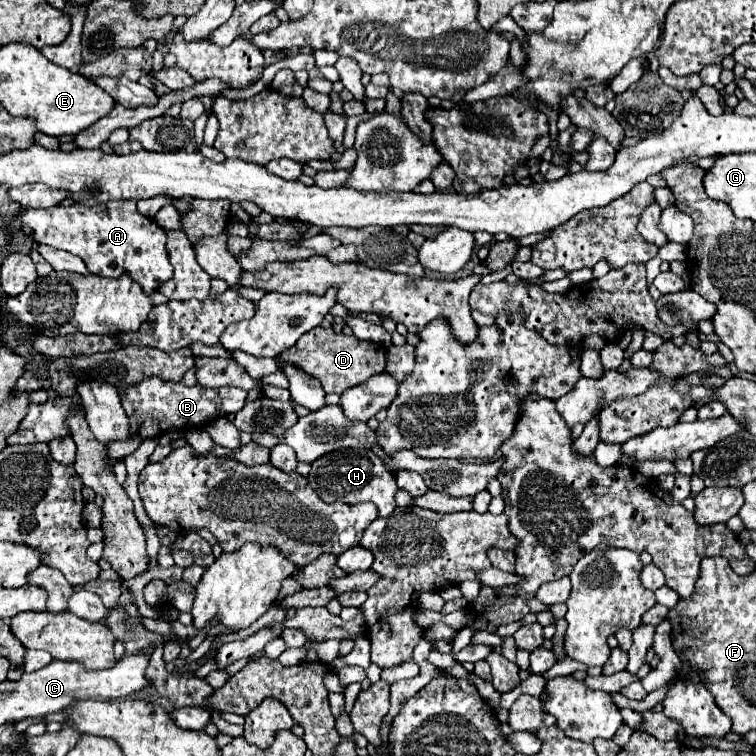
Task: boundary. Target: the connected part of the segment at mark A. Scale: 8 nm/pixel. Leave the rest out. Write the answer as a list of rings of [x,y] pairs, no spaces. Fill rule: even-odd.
[[[103,203],[97,207],[67,205],[51,209],[23,209],[15,215],[21,223],[21,231],[31,237],[31,241],[41,245],[51,245],[55,249],[69,251],[83,259],[93,275],[119,277],[129,273],[135,283],[143,287],[147,295],[157,291],[157,287],[173,277],[173,267],[167,255],[167,235],[149,217],[137,211],[137,203]]]

